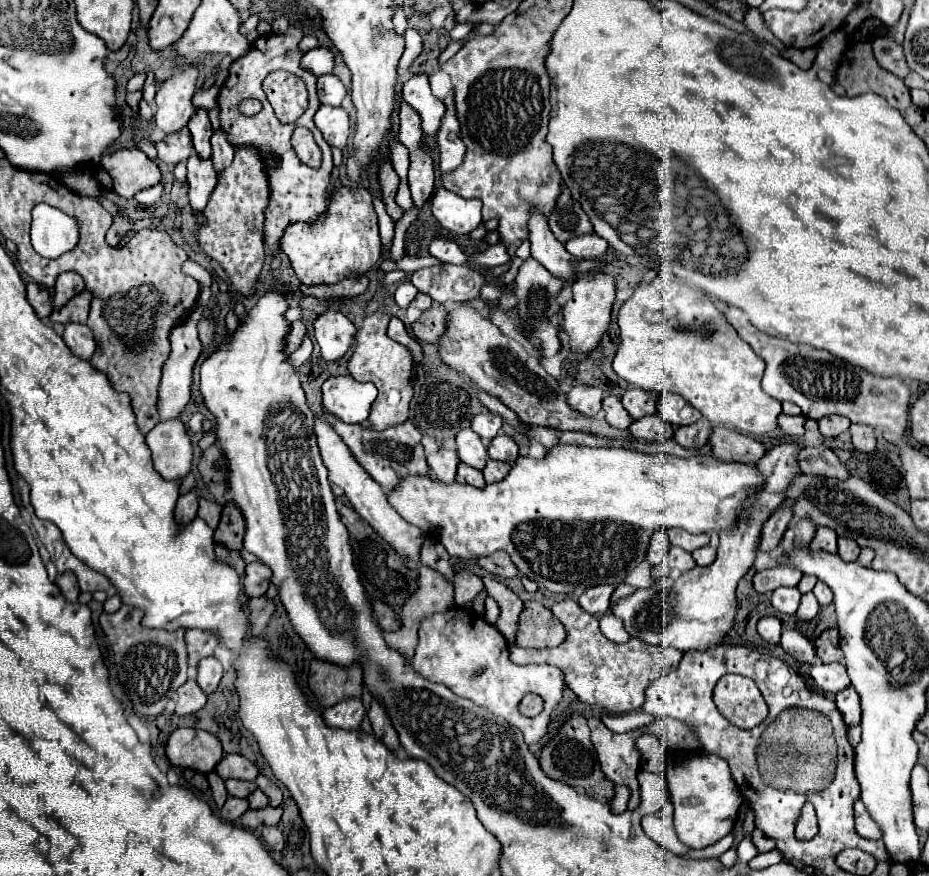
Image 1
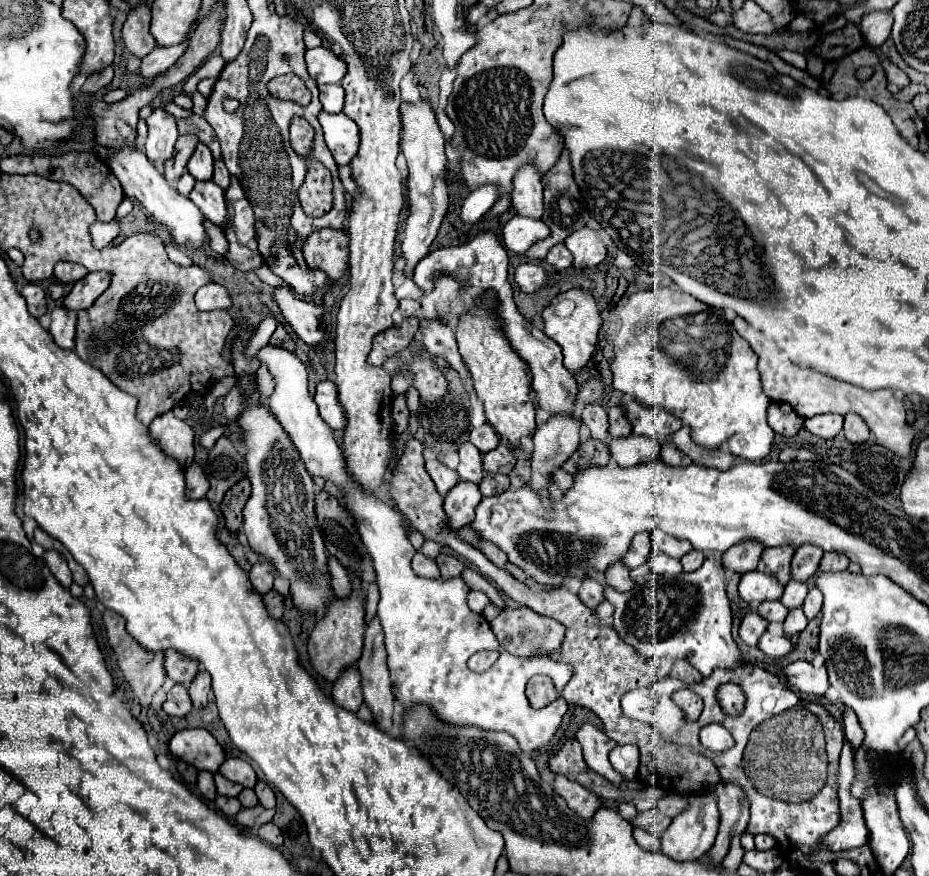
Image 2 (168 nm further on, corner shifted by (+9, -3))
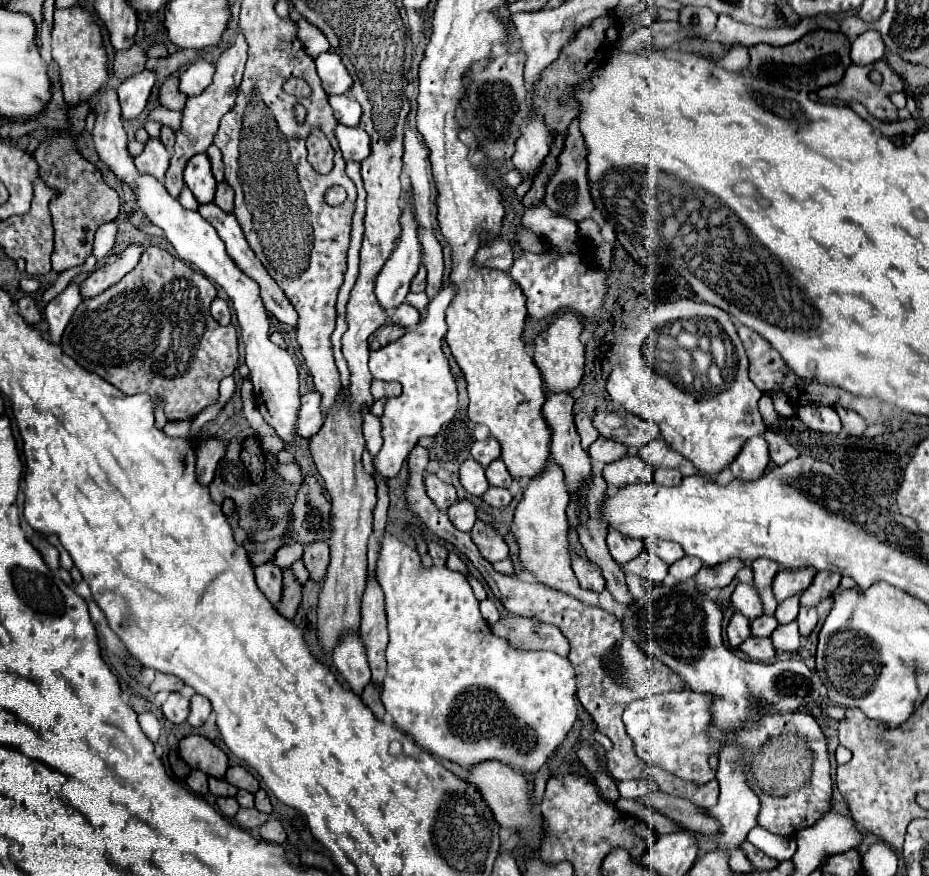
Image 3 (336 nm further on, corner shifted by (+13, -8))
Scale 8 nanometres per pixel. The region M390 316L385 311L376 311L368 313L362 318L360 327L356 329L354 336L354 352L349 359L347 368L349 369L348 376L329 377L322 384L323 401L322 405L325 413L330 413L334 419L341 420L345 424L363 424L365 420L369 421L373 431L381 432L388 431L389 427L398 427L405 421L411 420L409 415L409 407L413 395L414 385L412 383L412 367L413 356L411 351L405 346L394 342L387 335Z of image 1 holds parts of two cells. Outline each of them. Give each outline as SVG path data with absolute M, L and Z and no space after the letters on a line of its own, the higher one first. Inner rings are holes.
M385 311L368 313L362 318L360 327L354 336L354 352L349 359L348 373L354 380L363 383L373 383L377 387L378 395L373 404L367 420L373 431L388 431L389 427L398 427L405 421L411 420L409 407L413 395L412 383L413 356L405 346L394 342L387 335L390 316Z
M352 376L329 377L322 384L325 413L345 424L363 424L377 398L377 387L373 383L354 380Z

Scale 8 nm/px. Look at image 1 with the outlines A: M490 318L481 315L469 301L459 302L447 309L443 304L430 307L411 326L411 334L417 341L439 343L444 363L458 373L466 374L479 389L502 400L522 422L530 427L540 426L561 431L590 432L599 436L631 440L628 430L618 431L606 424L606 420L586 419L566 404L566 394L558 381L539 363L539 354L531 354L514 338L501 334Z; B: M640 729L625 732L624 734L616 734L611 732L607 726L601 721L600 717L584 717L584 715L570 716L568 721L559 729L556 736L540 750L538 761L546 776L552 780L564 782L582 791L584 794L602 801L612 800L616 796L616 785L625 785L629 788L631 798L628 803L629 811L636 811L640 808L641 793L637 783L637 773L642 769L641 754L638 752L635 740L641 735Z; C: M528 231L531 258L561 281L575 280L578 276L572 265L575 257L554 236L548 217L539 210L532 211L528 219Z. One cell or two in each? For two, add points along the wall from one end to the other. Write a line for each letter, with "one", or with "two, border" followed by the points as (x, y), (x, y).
A: two, border (447, 309), (445, 311), (444, 330), (438, 341)
B: two, border (587, 718), (589, 738), (595, 750), (600, 770), (615, 785)
C: one

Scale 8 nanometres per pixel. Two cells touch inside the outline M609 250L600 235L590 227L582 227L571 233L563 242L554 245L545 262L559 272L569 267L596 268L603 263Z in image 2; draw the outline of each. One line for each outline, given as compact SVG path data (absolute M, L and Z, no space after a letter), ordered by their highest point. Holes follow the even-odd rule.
M586 226L571 233L564 239L563 245L573 256L574 268L596 268L603 263L609 252L600 235Z
M563 242L554 245L546 255L545 262L559 272L573 266L573 256Z

